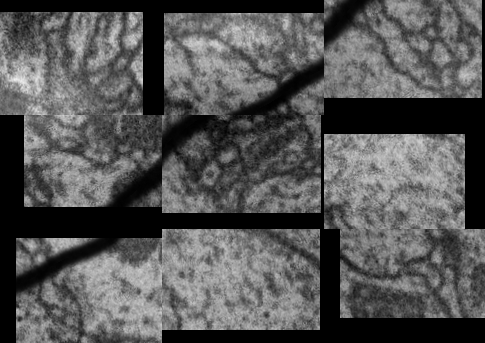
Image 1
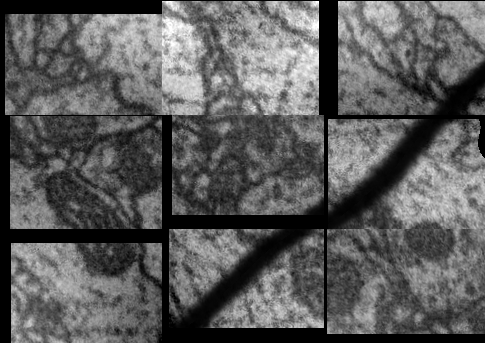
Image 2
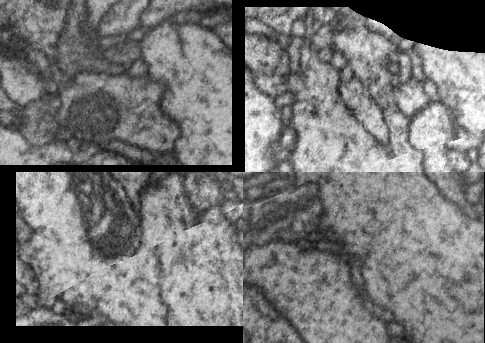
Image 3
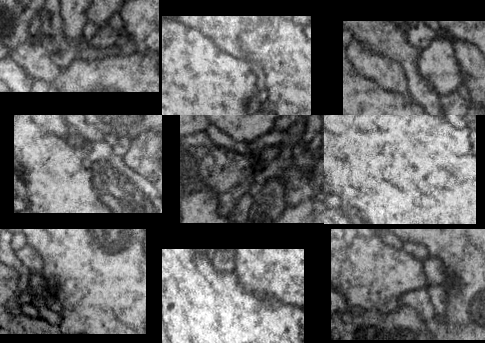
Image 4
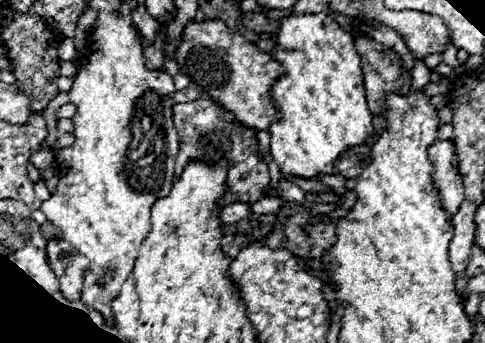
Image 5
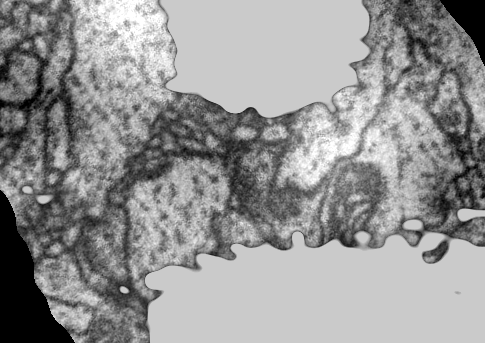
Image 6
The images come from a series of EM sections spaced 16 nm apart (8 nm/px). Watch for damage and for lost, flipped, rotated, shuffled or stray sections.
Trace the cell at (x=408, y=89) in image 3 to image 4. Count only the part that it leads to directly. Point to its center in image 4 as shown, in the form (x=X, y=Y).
(x=421, y=36)

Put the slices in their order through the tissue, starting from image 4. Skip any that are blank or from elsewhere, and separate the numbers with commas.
4, 2, 5, 6, 1, 3

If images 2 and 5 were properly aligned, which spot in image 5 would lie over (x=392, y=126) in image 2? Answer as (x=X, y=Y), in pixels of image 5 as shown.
(x=424, y=297)

